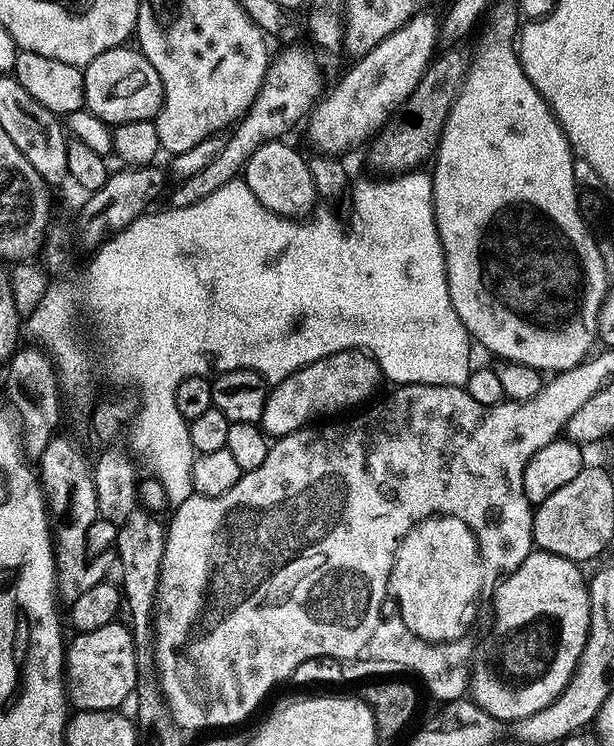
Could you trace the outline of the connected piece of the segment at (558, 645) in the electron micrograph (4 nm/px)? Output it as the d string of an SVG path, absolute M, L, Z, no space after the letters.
M534 550L524 559L522 566L507 573L495 585L496 601L492 604L492 612L496 617L492 620L492 633L470 659L470 699L486 710L486 714L501 722L526 718L546 705L553 704L576 673L576 663L580 661L588 641L592 613L590 588L588 592L580 568L577 561L567 560L553 552Z

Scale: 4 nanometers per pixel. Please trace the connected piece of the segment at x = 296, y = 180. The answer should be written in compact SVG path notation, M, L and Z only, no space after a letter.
M283 139L268 140L250 157L244 166L242 179L268 211L285 218L304 218L318 202L314 178L308 169L309 161Z

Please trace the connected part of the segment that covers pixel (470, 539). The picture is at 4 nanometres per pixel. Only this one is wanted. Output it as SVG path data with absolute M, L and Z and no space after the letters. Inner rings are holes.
M432 522L420 528L404 546L396 574L394 574L394 603L402 622L405 623L415 636L420 636L424 641L444 642L451 632L456 632L460 624L464 624L476 608L472 603L484 596L486 589L482 587L480 578L480 534L474 528L464 528L458 522Z

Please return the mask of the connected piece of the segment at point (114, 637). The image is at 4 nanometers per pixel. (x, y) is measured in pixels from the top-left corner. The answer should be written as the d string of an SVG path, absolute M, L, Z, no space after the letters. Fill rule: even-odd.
M113 622L98 630L76 632L67 641L64 657L66 700L82 712L111 712L119 709L136 691L136 648L134 632L127 623Z

